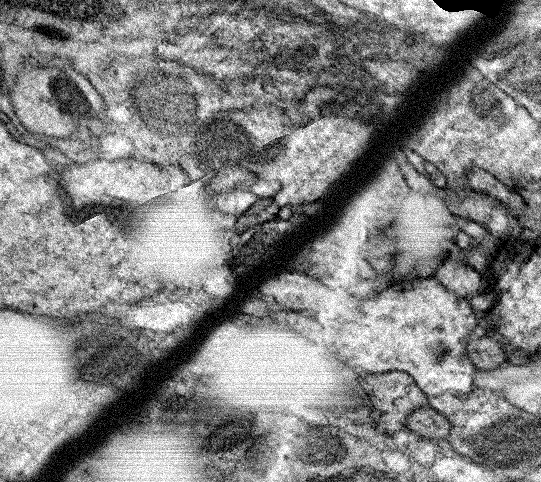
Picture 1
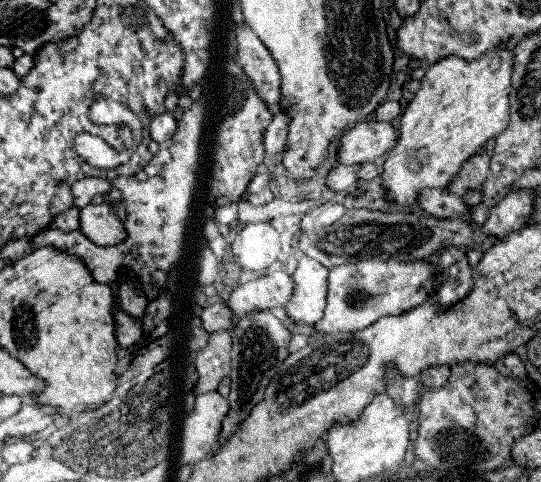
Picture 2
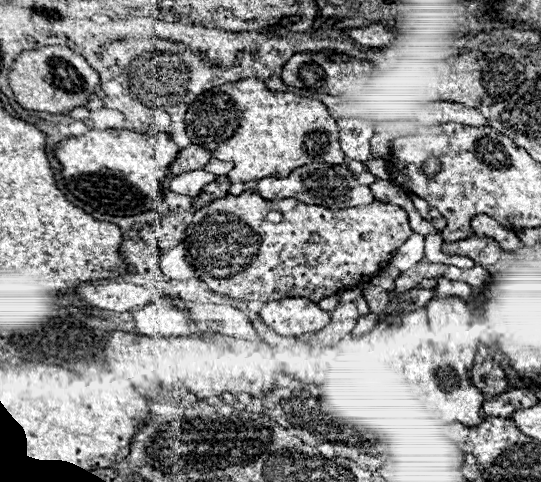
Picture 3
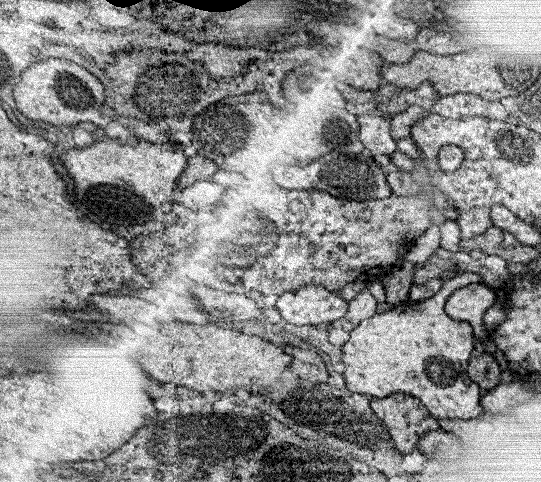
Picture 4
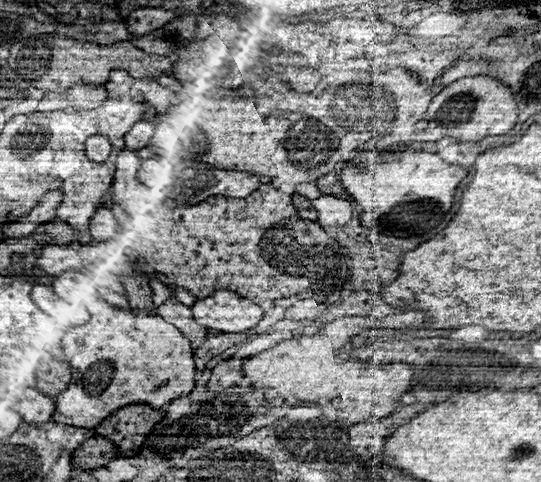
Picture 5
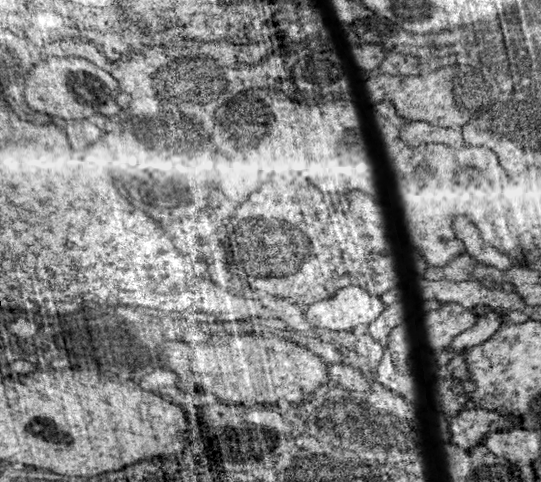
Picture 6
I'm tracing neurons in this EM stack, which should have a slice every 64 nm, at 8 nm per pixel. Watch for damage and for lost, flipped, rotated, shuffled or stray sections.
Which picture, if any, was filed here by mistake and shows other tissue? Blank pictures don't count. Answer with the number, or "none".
2

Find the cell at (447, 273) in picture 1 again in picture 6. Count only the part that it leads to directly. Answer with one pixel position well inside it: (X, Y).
(438, 330)

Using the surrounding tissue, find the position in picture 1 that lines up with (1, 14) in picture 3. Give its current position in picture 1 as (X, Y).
(3, 35)

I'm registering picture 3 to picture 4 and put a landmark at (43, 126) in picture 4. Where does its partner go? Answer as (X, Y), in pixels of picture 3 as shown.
(39, 117)

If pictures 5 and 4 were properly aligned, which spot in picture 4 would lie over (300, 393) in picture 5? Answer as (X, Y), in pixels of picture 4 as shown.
(237, 388)

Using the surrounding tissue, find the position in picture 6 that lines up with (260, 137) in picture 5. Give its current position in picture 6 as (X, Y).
(282, 138)

